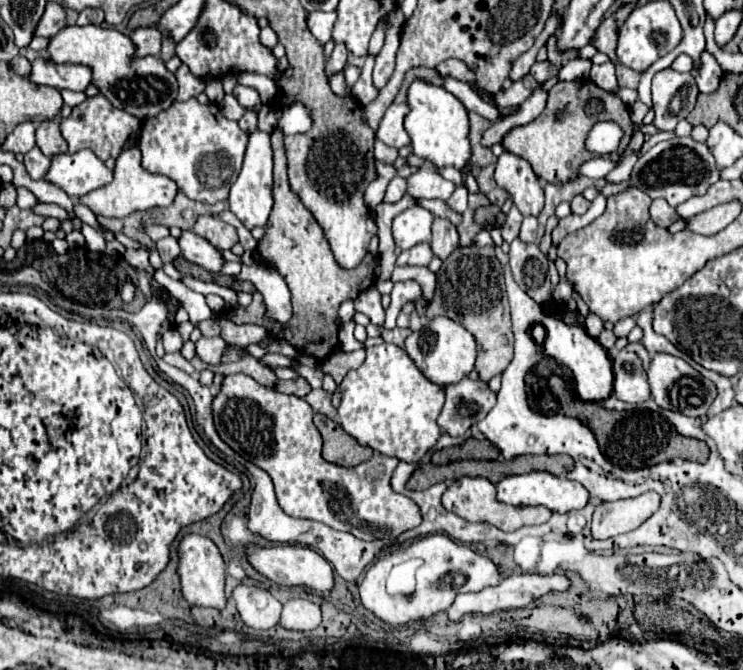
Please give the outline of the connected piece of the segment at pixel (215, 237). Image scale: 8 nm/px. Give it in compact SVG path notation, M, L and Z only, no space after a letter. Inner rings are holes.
M201 216L193 232L203 236L209 244L213 244L219 250L231 250L239 242L237 230L231 224L225 224L223 220L213 216Z

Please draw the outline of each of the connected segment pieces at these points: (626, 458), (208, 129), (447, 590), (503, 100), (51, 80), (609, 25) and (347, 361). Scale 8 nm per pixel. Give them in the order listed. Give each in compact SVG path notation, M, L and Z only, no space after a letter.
M559 376L549 378L549 388L553 396L559 400L563 414L583 422L595 434L603 456L619 468L625 468L625 470L627 468L649 468L659 462L669 462L673 458L705 462L709 456L709 446L705 442L677 434L677 430L661 414L655 414L651 410L631 410L631 412L605 410L597 402L579 400L569 388L569 384Z
M189 98L147 120L137 144L143 152L145 170L173 178L191 200L217 204L229 198L229 188L241 170L247 142L249 134L235 120L227 120L213 104L203 106L197 98Z
M429 534L409 546L385 552L365 572L359 594L361 604L383 622L405 624L447 610L459 592L481 592L497 582L501 582L501 574L487 556L453 542L447 534Z
M527 74L525 78L513 82L507 90L499 90L499 92L495 92L491 96L495 98L495 104L499 104L499 106L519 106L519 104L523 104L531 96L531 92L537 86L539 84L535 82L535 78L531 74Z
M35 58L31 62L29 80L35 84L53 86L57 90L75 90L81 92L91 84L91 70L87 66L69 66L69 64L51 64L51 60Z
M631 4L619 8L611 18L607 18L607 20L601 22L601 26L595 30L595 34L593 34L593 38L591 38L591 44L593 44L599 52L607 54L611 60L615 58L615 46L617 46L617 34L615 34L615 30L625 22L625 18L631 14L633 8L635 8L635 6L631 6Z
M357 350L357 352L349 352L349 354L345 354L345 352L335 352L333 356L329 356L329 358L321 364L321 370L323 370L325 374L331 374L331 376L335 378L335 382L339 384L341 378L343 378L349 370L361 366L363 360L365 360L365 350Z

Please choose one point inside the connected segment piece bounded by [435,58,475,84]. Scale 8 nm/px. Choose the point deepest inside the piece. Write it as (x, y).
(456, 68)

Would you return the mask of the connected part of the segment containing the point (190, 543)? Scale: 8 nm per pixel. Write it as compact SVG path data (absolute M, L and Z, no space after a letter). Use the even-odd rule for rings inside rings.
M187 534L179 542L177 554L179 554L179 568L177 568L179 586L181 586L185 600L193 606L223 610L225 602L227 602L227 598L225 598L225 562L223 562L215 542L201 534Z

